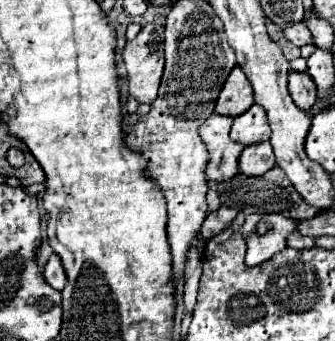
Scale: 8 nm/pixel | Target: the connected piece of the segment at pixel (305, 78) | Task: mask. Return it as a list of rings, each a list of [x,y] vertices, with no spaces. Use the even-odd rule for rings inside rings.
[[[299,71],[289,73],[289,93],[293,103],[305,111],[309,111],[311,105],[317,101],[317,87],[307,73]]]

